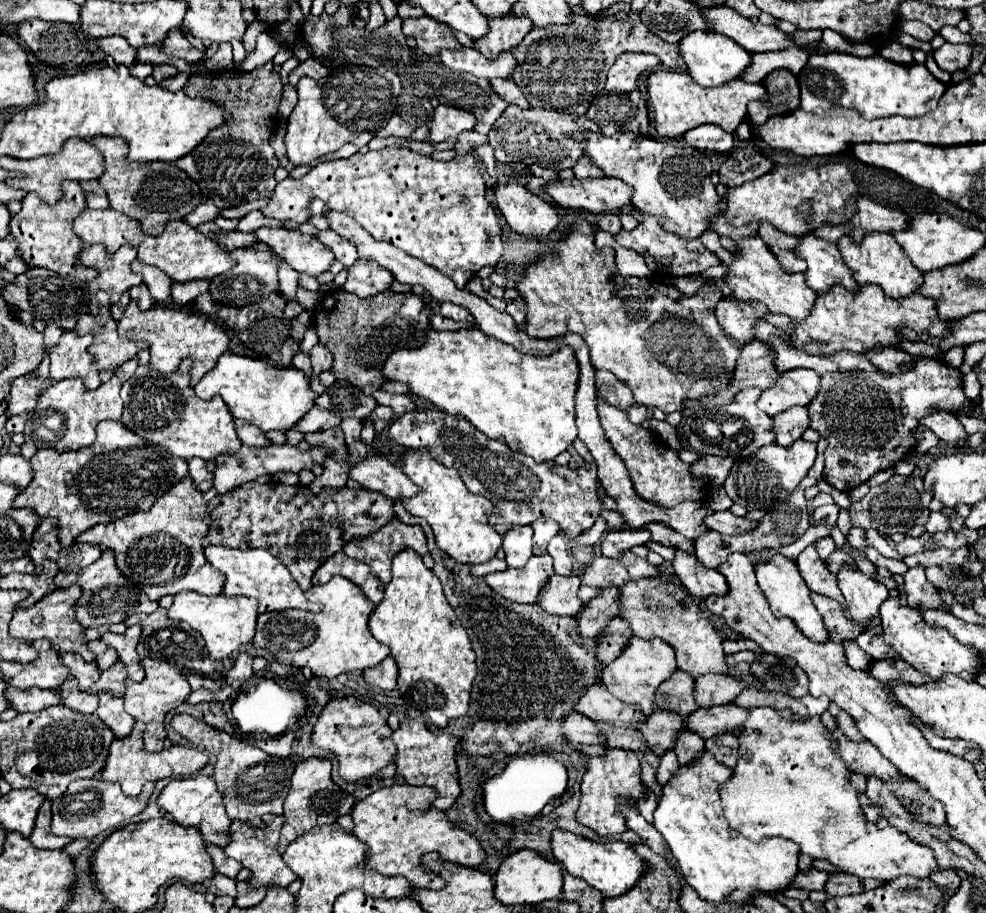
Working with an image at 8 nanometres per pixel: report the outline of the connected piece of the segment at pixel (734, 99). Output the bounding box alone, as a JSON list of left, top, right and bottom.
[646,72,766,136]

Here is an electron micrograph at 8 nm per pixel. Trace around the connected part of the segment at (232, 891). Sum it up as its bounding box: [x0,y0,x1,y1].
[208,874,236,896]

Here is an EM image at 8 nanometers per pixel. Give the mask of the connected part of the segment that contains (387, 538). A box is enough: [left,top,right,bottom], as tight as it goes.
[342,518,432,582]

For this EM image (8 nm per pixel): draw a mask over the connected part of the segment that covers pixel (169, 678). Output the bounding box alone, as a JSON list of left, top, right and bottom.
[124,658,192,752]

